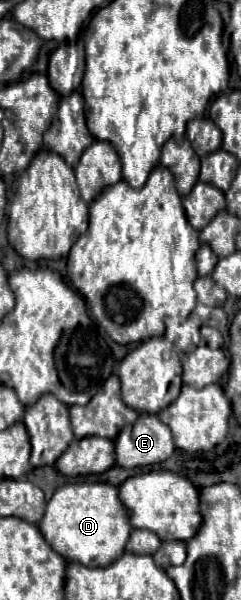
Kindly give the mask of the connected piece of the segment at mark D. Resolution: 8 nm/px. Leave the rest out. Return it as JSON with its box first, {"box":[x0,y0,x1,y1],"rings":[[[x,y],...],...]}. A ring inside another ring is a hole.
{"box":[39,484,131,568],"rings":[[[65,484],[57,488],[47,504],[39,530],[51,548],[65,560],[79,562],[89,568],[109,566],[123,552],[131,534],[129,512],[119,500],[117,488],[111,484]]]}

